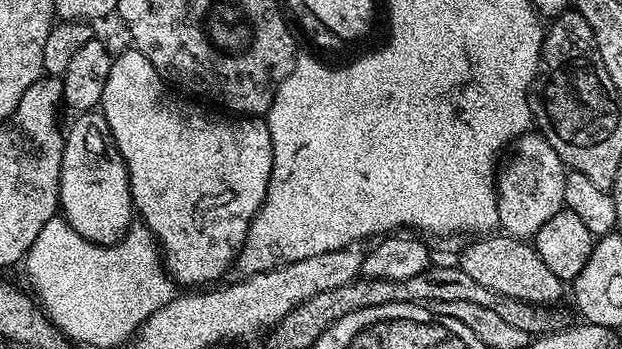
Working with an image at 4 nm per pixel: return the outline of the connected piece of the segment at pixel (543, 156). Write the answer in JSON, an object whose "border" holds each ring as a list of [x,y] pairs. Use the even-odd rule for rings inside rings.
{"border":[[[540,133],[522,135],[512,144],[508,155],[509,160],[500,164],[495,175],[497,221],[504,234],[529,241],[565,207],[563,189],[567,168],[559,153],[555,153],[553,146]]]}

